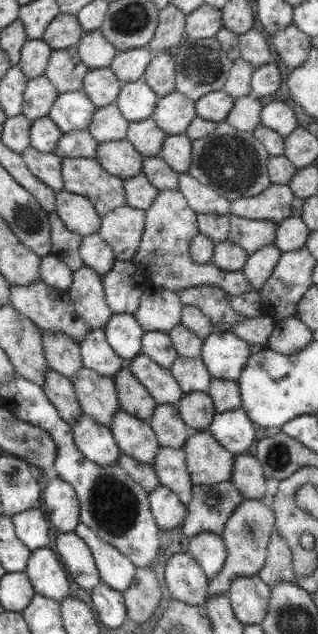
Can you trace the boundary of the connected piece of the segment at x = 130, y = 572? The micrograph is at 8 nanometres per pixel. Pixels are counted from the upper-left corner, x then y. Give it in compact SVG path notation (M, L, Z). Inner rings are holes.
M80 523L75 532L85 539L85 543L89 545L93 552L94 559L96 559L97 568L101 572L101 581L116 589L116 591L125 592L133 585L137 577L137 565L134 565L133 560L129 558L124 552L120 552L113 544L107 543L105 539L88 527L85 523Z

